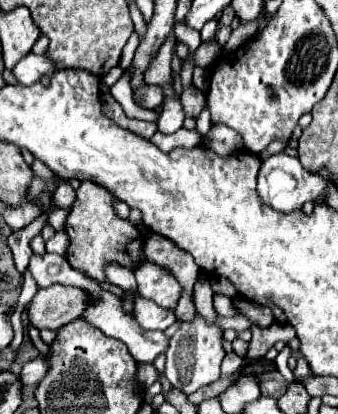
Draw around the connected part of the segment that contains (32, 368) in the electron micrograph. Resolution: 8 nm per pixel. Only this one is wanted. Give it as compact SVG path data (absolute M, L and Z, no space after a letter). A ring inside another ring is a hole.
M39 356L31 362L27 362L21 370L21 382L23 384L39 384L39 380L43 380L43 376L47 374L47 364L45 360Z

